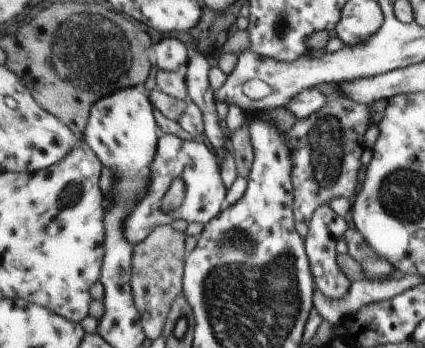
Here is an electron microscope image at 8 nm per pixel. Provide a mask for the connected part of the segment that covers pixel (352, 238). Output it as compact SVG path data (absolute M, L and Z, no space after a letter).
M352 226L343 234L343 240L347 246L347 254L361 265L361 270L367 280L387 280L388 274L391 274L393 266L386 260L379 258L365 244L363 237Z

